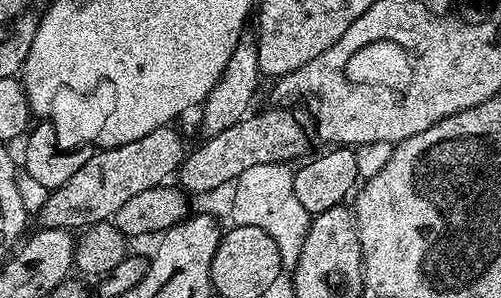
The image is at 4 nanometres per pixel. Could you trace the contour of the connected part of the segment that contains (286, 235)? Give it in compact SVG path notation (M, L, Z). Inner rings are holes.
M258 163L258 167L250 167L242 171L242 175L235 180L236 192L234 196L234 207L231 220L238 225L246 227L262 227L276 243L282 255L285 266L295 266L300 260L304 240L308 235L308 226L310 224L310 215L302 203L298 203L298 195L294 193L294 179L292 178L293 170L284 163Z

